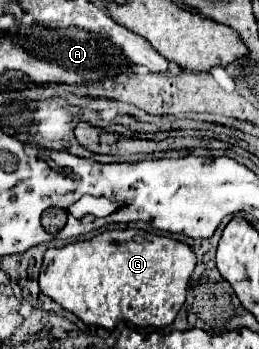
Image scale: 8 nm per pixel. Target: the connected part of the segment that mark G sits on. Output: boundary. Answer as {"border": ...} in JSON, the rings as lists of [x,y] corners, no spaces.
{"border":[[[137,228],[105,230],[103,234],[97,234],[91,240],[47,250],[39,274],[39,286],[45,296],[53,298],[59,306],[73,312],[85,324],[103,326],[107,330],[113,330],[119,322],[165,328],[173,324],[179,308],[185,304],[185,292],[195,264],[195,252],[191,250],[191,246],[179,240],[155,236]]]}

